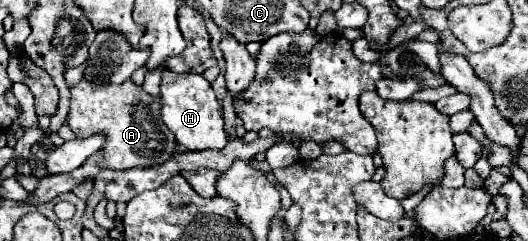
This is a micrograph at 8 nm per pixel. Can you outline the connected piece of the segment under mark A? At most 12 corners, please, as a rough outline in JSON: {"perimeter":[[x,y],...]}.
{"perimeter":[[132,79],[70,87],[68,127],[104,133],[104,167],[176,151],[160,97]]}

